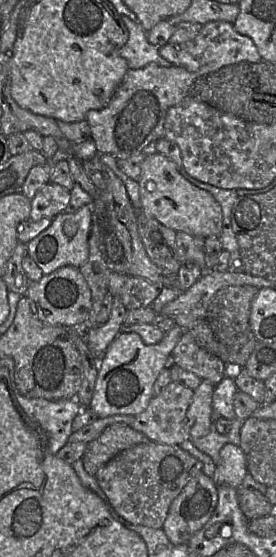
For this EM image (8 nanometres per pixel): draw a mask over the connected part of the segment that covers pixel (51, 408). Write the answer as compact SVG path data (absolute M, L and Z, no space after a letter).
M19 393L18 402L23 410L26 412L26 414L34 421L36 421L45 431L47 435L48 449L52 454L57 454L57 452L68 442L68 438L73 432L72 422L75 417L80 413L83 408L89 408L81 406L76 398L60 399L53 401L44 398L30 398L22 395L21 393Z

